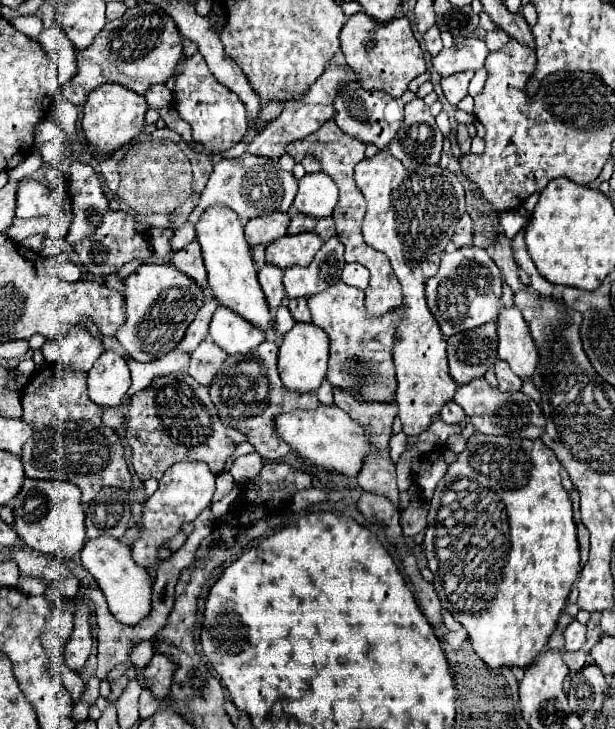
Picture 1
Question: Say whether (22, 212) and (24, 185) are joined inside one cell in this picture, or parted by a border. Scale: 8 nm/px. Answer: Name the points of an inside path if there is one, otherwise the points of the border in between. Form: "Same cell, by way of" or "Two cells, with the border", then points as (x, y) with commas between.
Same cell, by way of (25, 199)

